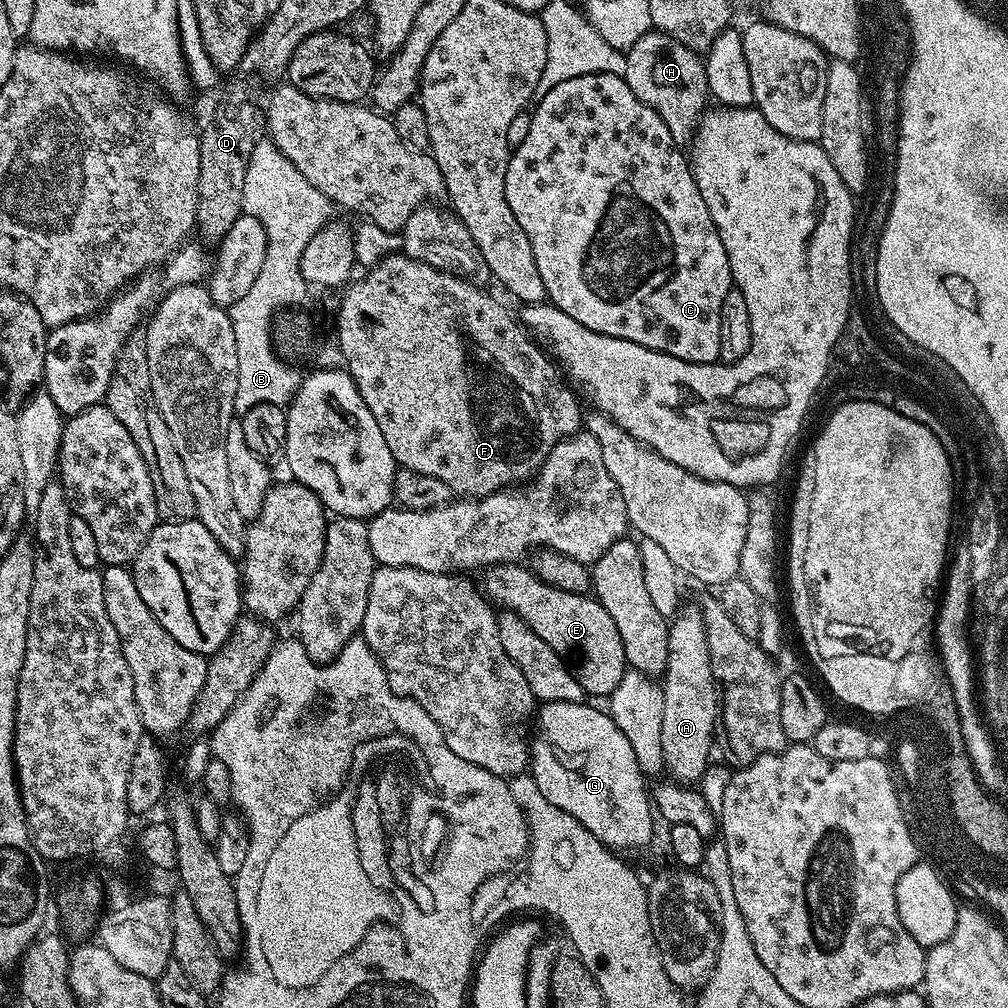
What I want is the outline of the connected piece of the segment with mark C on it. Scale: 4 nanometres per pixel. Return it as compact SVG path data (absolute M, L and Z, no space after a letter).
M586 74L558 82L554 90L539 97L535 105L536 113L528 124L528 133L520 140L520 145L511 149L506 170L506 202L518 218L518 226L526 230L530 238L530 250L534 250L534 262L538 262L538 274L542 274L542 286L546 286L546 297L552 305L574 318L591 332L606 334L610 338L622 338L638 346L646 346L655 352L670 354L695 364L715 364L720 360L720 311L722 298L732 289L732 271L722 238L706 210L706 202L692 176L689 157L682 153L681 145L670 138L666 122L646 102L642 102L630 90L623 76L606 74Z

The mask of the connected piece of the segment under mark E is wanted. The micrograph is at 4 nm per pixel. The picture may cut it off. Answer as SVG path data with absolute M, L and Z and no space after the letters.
M509 562L487 569L483 573L482 591L484 595L493 605L504 604L500 606L522 617L530 626L530 630L534 630L534 634L538 638L542 638L542 642L546 642L546 646L550 646L550 650L554 650L566 661L568 667L572 669L572 675L582 685L589 697L611 697L612 691L616 689L618 682L622 682L626 671L622 638L618 634L618 626L614 626L614 618L610 618L610 614L606 614L606 610L600 605L599 600L591 595L558 590L539 580L531 567L519 568L520 566L519 563Z

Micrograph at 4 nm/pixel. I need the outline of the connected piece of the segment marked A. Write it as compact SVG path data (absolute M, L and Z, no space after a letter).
M681 611L668 630L668 665L662 674L662 754L673 781L692 786L704 776L712 735L718 732L718 685L712 673L704 618L699 611Z

